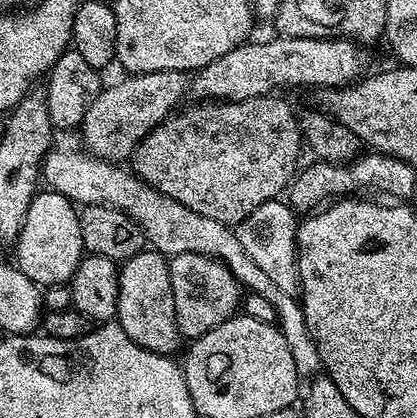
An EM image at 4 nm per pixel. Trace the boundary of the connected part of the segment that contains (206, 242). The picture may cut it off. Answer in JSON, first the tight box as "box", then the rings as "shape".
{"box":[41,147,322,378],"shape":[[[54,147],[46,152],[45,161],[41,163],[41,180],[52,191],[66,196],[77,206],[91,204],[105,204],[108,208],[118,208],[120,212],[126,212],[145,236],[146,245],[152,251],[161,253],[166,258],[172,258],[179,254],[203,254],[216,260],[221,260],[235,274],[235,278],[241,283],[242,289],[263,294],[271,306],[275,306],[277,324],[281,329],[283,338],[287,338],[287,347],[291,350],[291,358],[295,362],[295,370],[298,377],[313,378],[322,371],[319,350],[313,341],[311,330],[307,326],[307,318],[301,309],[301,301],[297,296],[289,296],[257,265],[243,250],[239,243],[236,231],[230,225],[223,222],[215,222],[215,218],[207,218],[187,206],[183,206],[172,195],[160,192],[149,184],[144,184],[137,176],[124,172],[124,167],[108,160],[99,160],[90,156],[88,151],[76,152],[73,148]]]}

